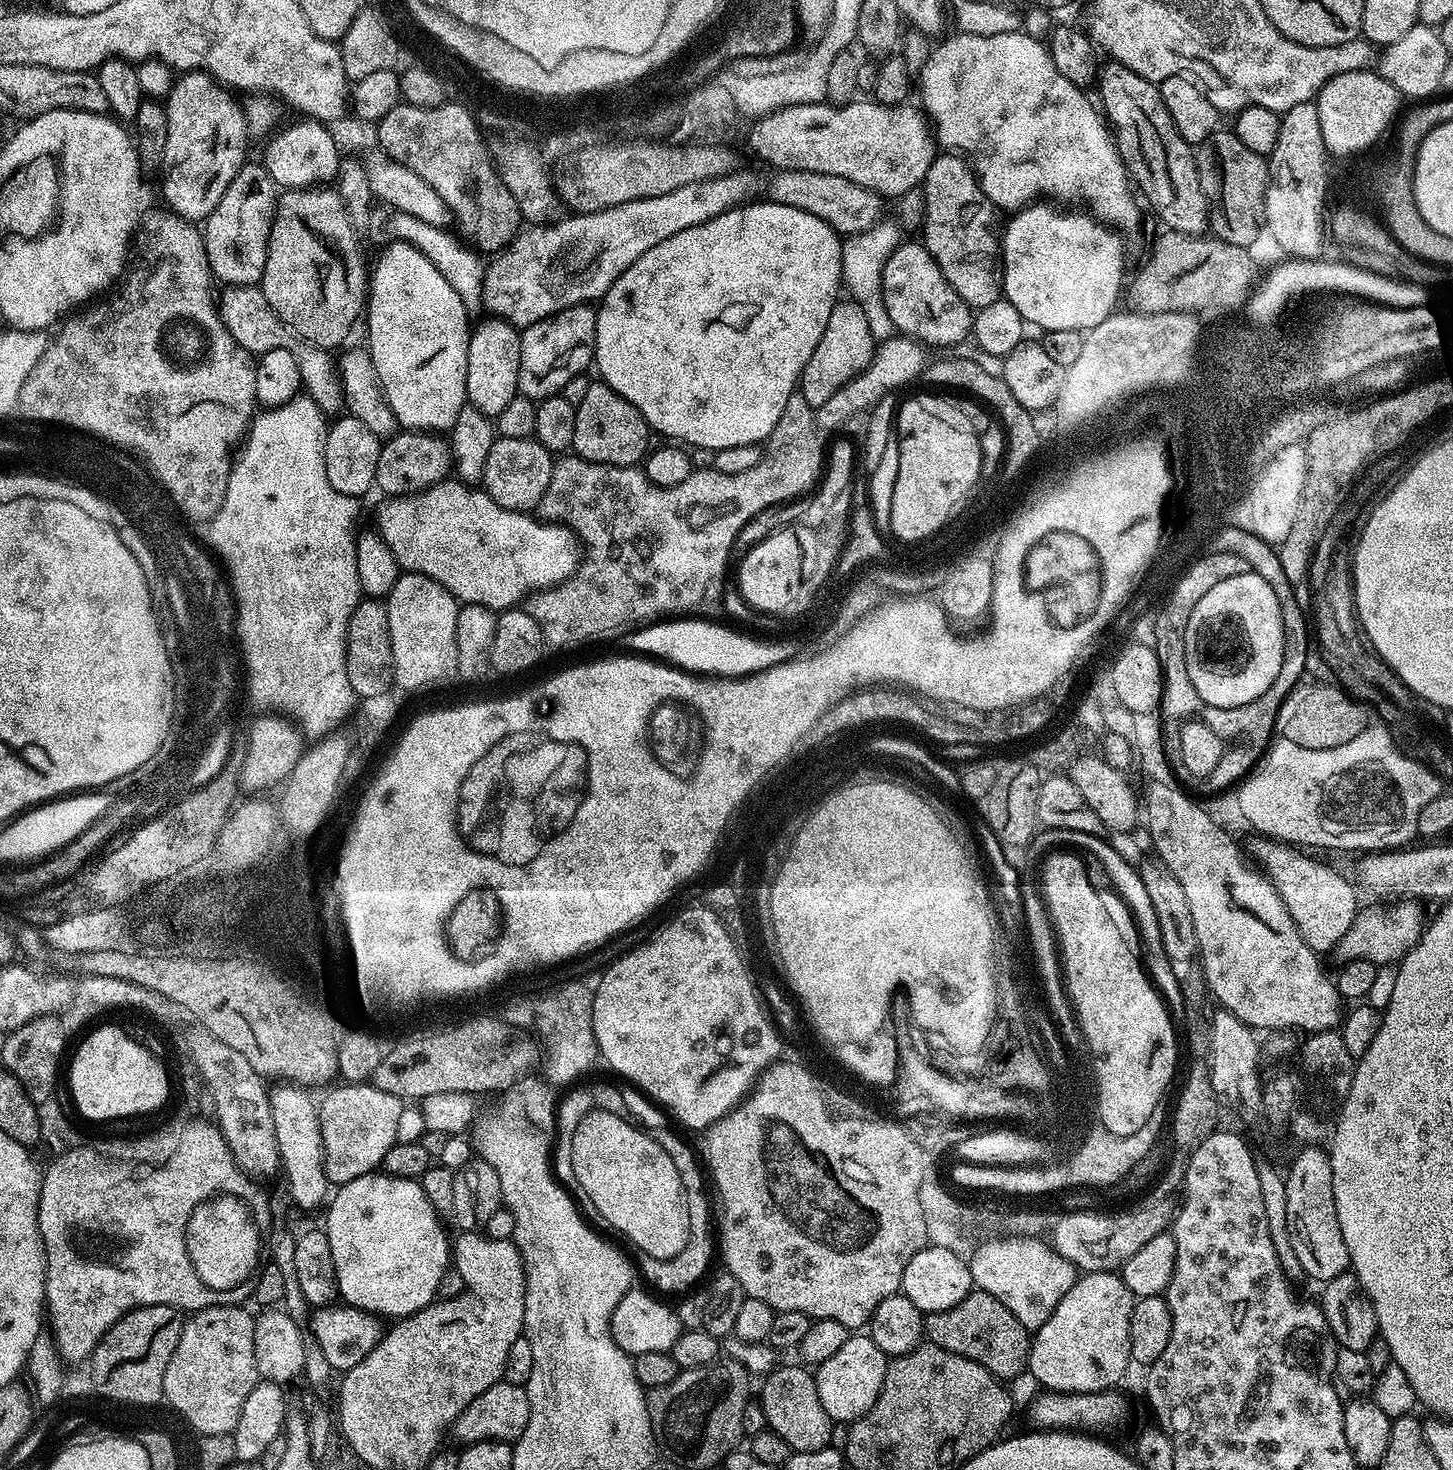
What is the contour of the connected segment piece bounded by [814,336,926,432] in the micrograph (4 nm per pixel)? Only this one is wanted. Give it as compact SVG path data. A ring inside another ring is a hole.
M893 336L881 341L872 358L871 366L814 410L817 428L822 432L834 429L837 431L854 413L869 411L884 395L897 391L896 388L912 381L915 377L917 379L926 366L923 351L925 352L923 345L911 337Z

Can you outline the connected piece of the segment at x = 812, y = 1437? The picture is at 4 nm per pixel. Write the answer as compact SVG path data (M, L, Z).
M796 1364L774 1369L764 1380L758 1402L764 1408L768 1428L789 1444L793 1452L822 1450L829 1447L834 1421L826 1414L822 1398L818 1398L815 1375L807 1367Z

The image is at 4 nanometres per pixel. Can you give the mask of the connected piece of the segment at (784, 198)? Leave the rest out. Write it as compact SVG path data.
M789 168L777 171L776 177L768 184L767 199L774 204L794 206L814 214L831 226L841 236L866 231L870 225L877 223L880 212L881 199L868 188L862 188L848 178L837 175L818 174L817 171L798 171Z

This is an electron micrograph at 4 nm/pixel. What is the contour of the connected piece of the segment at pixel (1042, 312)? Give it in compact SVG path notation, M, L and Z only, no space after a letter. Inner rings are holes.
M1033 202L1017 211L1011 217L1012 220L1008 225L1002 228L1002 296L1003 299L1009 300L1013 304L1021 318L1024 319L1025 325L1032 324L1039 330L1049 332L1050 330L1078 330L1086 333L1089 329L1098 326L1103 319L1117 311L1116 299L1120 296L1120 283L1124 280L1124 258L1122 248L1117 236L1110 228L1101 224L1091 215L1075 216L1072 212L1055 212L1052 208L1047 208L1047 203Z

